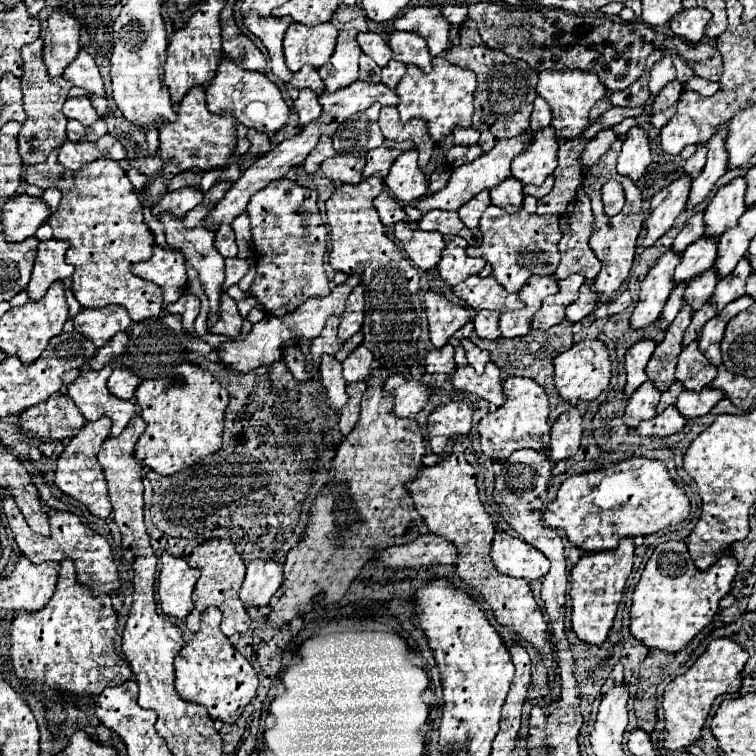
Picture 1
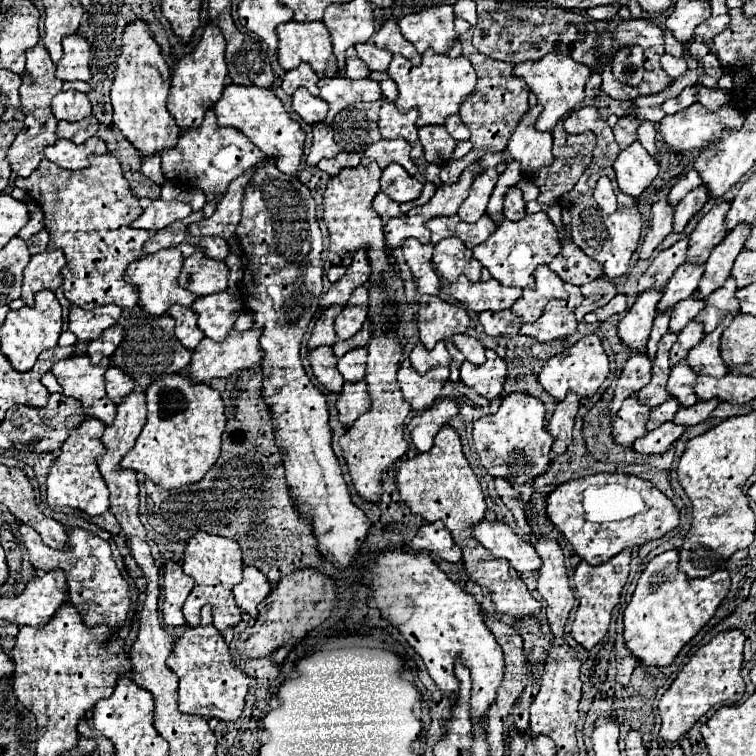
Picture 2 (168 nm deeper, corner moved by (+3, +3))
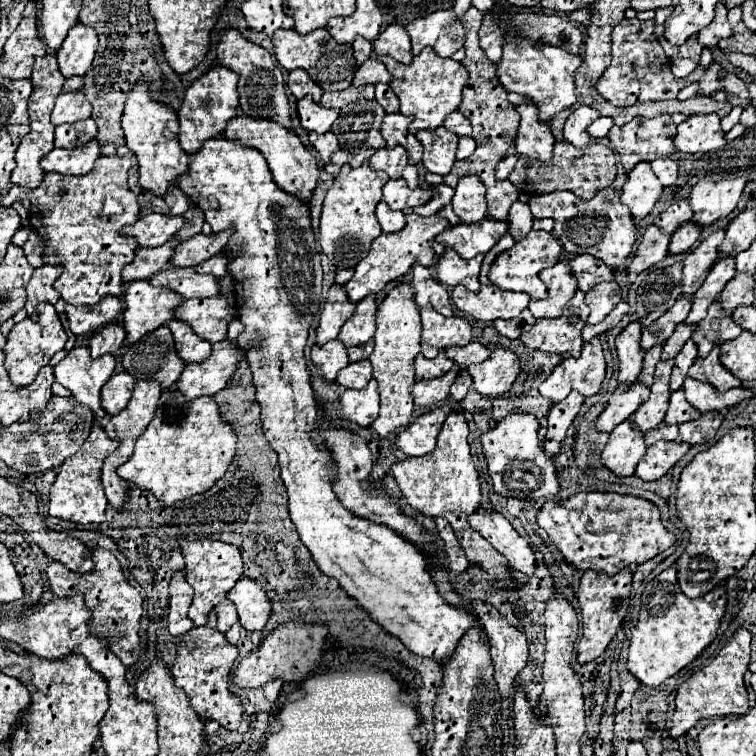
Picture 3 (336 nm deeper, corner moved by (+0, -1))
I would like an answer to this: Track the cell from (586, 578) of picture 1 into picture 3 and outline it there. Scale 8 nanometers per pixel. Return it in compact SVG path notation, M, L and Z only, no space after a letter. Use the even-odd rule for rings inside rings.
M623 568L615 576L609 576L605 572L595 572L595 570L583 572L581 584L577 588L577 600L579 600L579 608L581 608L581 620L583 620L583 636L577 646L577 660L581 664L595 660L607 648L607 644L615 636L619 624L623 622L627 608L629 608L631 576L633 574L629 568Z

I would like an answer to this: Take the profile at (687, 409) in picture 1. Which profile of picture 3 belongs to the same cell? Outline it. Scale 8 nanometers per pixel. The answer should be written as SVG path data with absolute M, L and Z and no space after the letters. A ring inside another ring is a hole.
M705 412L701 418L691 420L689 424L679 426L679 442L689 442L689 444L699 444L707 442L715 436L717 428L721 426L721 412Z

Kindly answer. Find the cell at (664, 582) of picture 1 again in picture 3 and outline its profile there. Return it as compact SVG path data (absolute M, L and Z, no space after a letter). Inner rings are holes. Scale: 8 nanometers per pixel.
M671 566L653 578L641 594L639 620L631 628L631 646L627 668L629 672L647 686L659 686L663 680L685 668L695 656L715 640L719 620L725 614L727 590L717 586L697 600L687 598L677 584L677 570Z

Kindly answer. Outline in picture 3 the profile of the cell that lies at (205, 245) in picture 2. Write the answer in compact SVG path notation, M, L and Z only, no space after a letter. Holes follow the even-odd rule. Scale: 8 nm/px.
M217 254L211 256L209 260L205 260L205 264L197 266L197 272L205 272L205 274L213 274L213 276L227 276L227 260L225 254Z

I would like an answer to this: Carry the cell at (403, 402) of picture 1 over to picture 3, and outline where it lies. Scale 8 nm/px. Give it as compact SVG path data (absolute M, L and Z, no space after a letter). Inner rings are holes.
M455 364L445 376L425 380L425 382L415 382L411 388L411 396L415 400L415 406L417 408L433 408L441 400L445 400L449 396L449 388L455 382L459 370L461 370L459 364Z

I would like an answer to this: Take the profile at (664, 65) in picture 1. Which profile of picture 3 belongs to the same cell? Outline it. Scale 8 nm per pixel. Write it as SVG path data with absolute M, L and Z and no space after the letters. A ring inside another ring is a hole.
M677 58L677 60L671 62L671 72L673 72L673 76L677 76L677 78L689 76L695 68L697 68L697 62L695 62L695 60L681 60L681 58Z

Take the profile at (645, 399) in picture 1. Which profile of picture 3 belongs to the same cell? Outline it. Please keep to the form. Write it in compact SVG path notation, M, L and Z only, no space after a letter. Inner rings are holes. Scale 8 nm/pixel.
M625 420L609 434L609 442L601 454L601 460L615 474L631 476L637 462L647 452L647 446L643 442L645 440L641 430L637 430L629 420Z

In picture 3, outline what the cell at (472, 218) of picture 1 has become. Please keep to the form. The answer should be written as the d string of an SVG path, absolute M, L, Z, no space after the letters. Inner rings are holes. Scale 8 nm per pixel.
M465 176L459 180L455 188L455 196L451 200L451 206L455 214L465 224L477 224L481 218L487 216L485 212L485 186L477 176Z

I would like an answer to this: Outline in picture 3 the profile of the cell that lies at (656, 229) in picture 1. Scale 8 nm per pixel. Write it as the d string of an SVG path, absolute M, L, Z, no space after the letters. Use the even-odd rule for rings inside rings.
M655 224L647 226L643 240L637 248L637 254L633 256L633 260L629 264L629 272L639 274L639 272L651 268L653 264L657 264L659 260L663 260L669 254L669 240L671 240L671 234L667 234L659 226L655 226Z

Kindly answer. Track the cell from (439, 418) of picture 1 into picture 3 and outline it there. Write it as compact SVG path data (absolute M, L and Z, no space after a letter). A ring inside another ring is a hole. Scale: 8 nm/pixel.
M439 406L425 414L421 414L413 424L401 430L401 434L395 440L395 448L403 450L407 456L425 456L435 450L437 434L445 422L445 418L451 414L451 406Z

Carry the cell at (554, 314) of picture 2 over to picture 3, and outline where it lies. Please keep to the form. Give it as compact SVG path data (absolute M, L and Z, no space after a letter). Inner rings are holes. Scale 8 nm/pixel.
M575 314L559 316L559 318L543 318L537 320L537 324L527 334L521 336L521 342L527 348L577 358L583 348L583 340L581 340L583 326L585 320Z

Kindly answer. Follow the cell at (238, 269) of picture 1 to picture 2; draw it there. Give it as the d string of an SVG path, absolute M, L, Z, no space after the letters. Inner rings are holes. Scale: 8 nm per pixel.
M196 246L194 254L184 258L178 284L196 296L222 292L226 290L226 284L228 284L228 266L220 260L204 258Z

